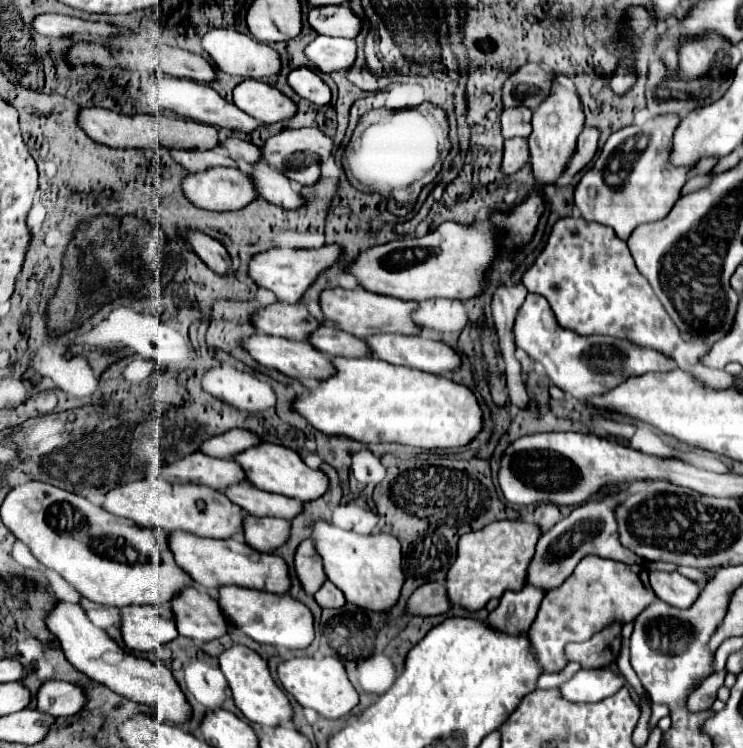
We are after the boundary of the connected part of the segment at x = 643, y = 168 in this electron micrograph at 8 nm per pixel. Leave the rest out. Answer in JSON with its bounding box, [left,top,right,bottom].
[575,114,689,240]

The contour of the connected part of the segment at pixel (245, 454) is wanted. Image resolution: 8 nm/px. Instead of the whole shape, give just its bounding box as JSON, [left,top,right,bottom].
[233,442,329,502]

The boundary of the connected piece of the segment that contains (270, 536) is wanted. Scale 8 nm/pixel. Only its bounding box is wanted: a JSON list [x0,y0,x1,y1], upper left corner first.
[243,514,289,552]

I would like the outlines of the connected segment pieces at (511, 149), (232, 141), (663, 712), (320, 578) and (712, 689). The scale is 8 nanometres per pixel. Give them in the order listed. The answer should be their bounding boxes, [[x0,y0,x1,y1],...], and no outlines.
[[501,138,529,176],[219,136,261,164],[649,704,669,731],[295,540,327,596],[687,672,725,712]]

